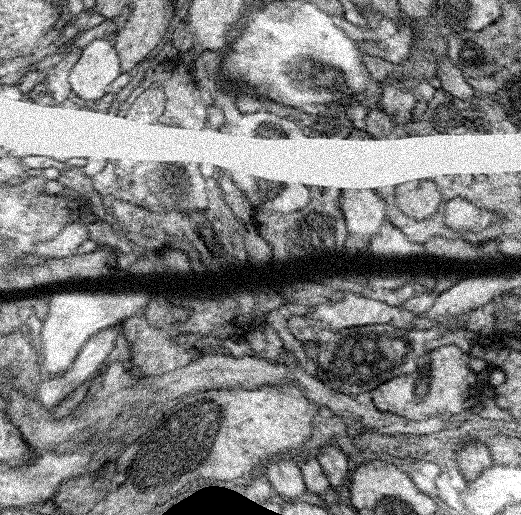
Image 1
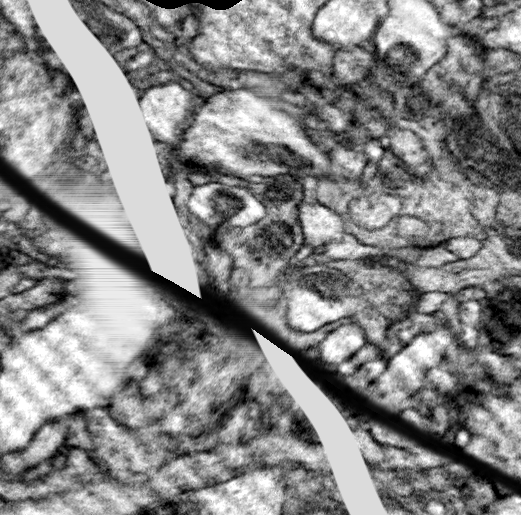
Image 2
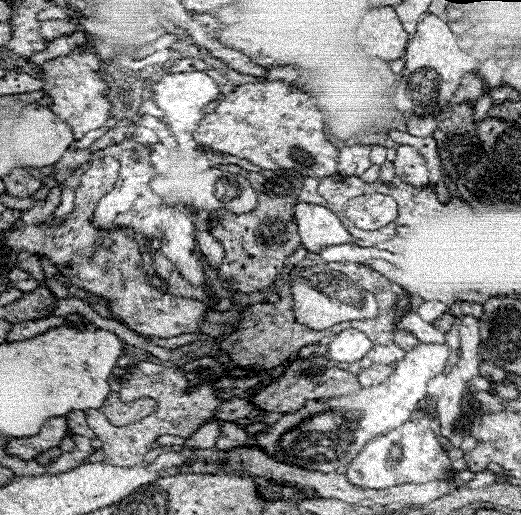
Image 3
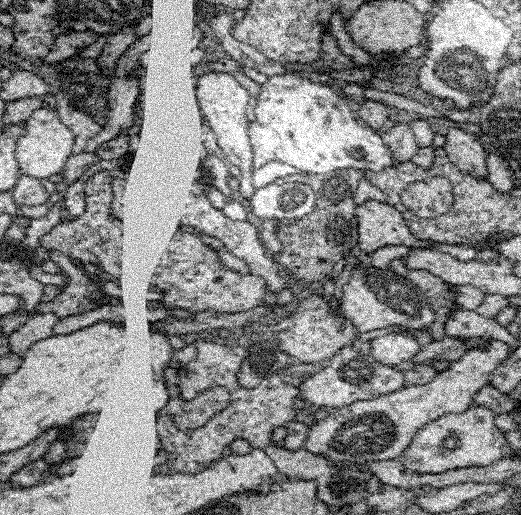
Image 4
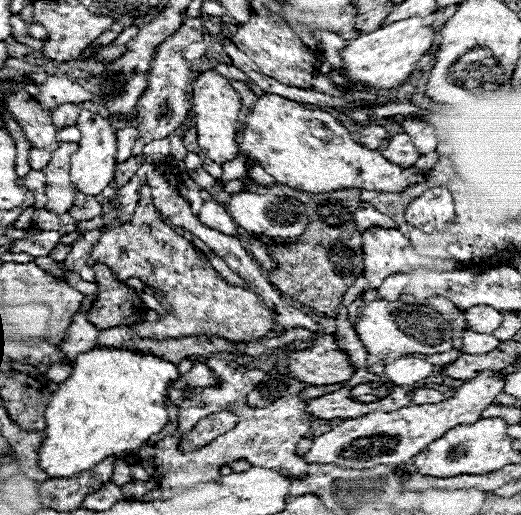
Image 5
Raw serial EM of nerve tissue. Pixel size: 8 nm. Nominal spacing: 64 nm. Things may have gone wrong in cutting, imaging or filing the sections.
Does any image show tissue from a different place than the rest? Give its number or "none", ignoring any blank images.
none

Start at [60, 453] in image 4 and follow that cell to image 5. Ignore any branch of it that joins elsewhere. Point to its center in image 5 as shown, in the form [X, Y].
[122, 475]

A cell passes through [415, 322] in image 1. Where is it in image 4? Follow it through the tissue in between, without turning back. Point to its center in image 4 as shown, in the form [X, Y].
[330, 389]

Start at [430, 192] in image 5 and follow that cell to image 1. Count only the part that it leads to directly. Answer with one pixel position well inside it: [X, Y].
[421, 200]

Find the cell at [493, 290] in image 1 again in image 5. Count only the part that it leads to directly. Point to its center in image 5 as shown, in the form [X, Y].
[382, 438]

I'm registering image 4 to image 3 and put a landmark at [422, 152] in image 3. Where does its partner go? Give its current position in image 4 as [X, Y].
[471, 133]

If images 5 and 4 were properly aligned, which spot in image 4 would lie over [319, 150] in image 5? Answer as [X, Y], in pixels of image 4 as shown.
[323, 127]

